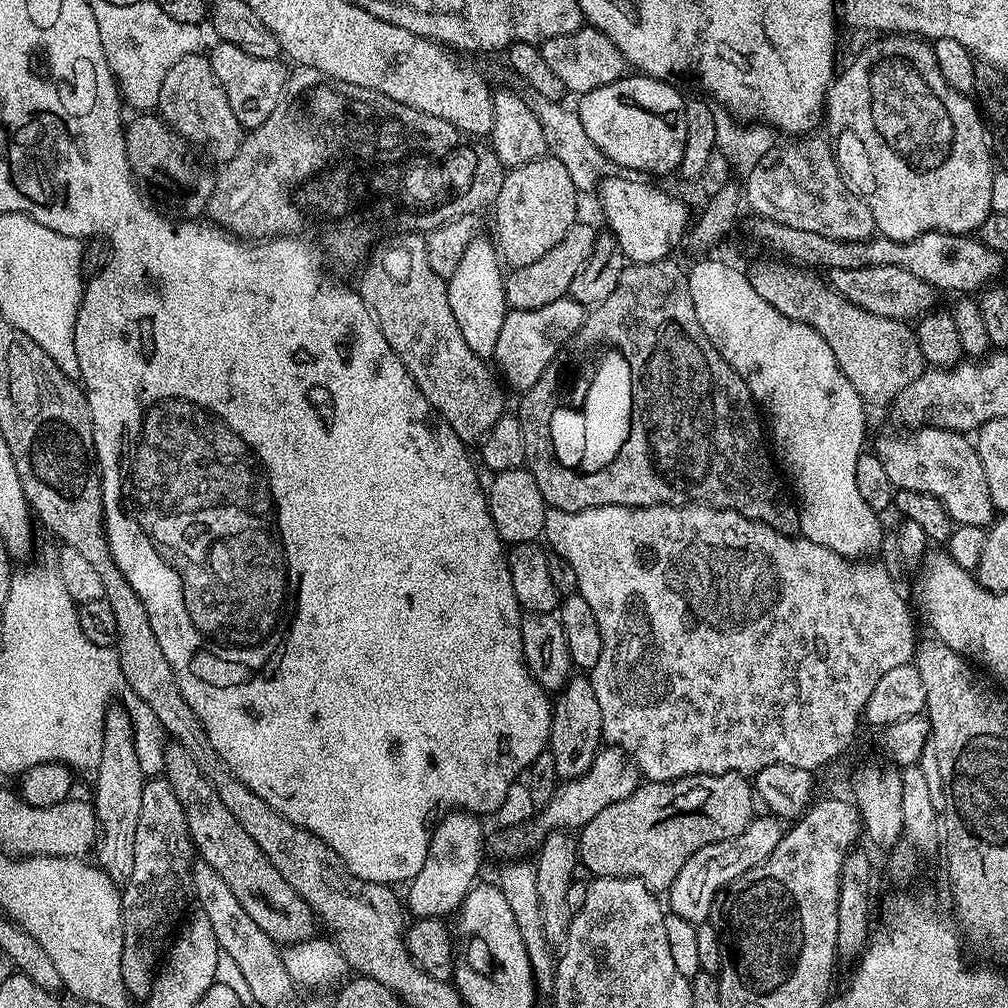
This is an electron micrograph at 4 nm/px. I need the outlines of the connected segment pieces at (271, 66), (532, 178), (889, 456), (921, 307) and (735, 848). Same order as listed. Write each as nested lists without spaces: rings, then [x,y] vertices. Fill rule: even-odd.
[[[216,42],[212,49],[207,49],[206,55],[210,70],[226,94],[226,102],[230,102],[230,110],[234,110],[234,118],[238,118],[241,128],[251,130],[265,122],[278,105],[289,69],[283,68],[279,59],[254,58],[254,54],[246,54],[238,46],[223,42]]]
[[[547,155],[534,162],[526,162],[517,168],[507,169],[504,173],[502,190],[498,190],[498,198],[494,205],[494,213],[496,212],[494,243],[499,259],[505,265],[508,263],[509,269],[521,268],[530,266],[530,262],[538,262],[538,258],[542,258],[546,250],[554,250],[554,246],[558,246],[558,242],[566,238],[566,230],[570,230],[570,226],[577,223],[576,199],[578,193],[574,182],[570,182],[570,174],[566,166],[558,162],[558,158]]]
[[[944,428],[899,431],[882,433],[874,447],[893,487],[934,494],[934,498],[946,506],[953,525],[987,529],[997,519],[998,512],[992,507],[986,474],[975,443],[963,432],[947,432]]]
[[[866,266],[850,270],[831,270],[830,283],[832,289],[842,294],[854,306],[862,306],[870,310],[870,314],[878,314],[891,320],[915,321],[927,312],[933,311],[932,304],[938,297],[937,289],[931,288],[922,278],[910,274],[910,270],[902,270],[898,266]]]
[[[771,814],[757,815],[748,829],[729,840],[714,842],[710,846],[702,846],[693,854],[686,866],[678,870],[678,878],[666,889],[667,907],[674,915],[684,918],[697,926],[705,923],[713,915],[716,897],[727,888],[728,883],[738,879],[743,872],[749,872],[754,866],[764,863],[778,846],[782,835],[781,821]]]

